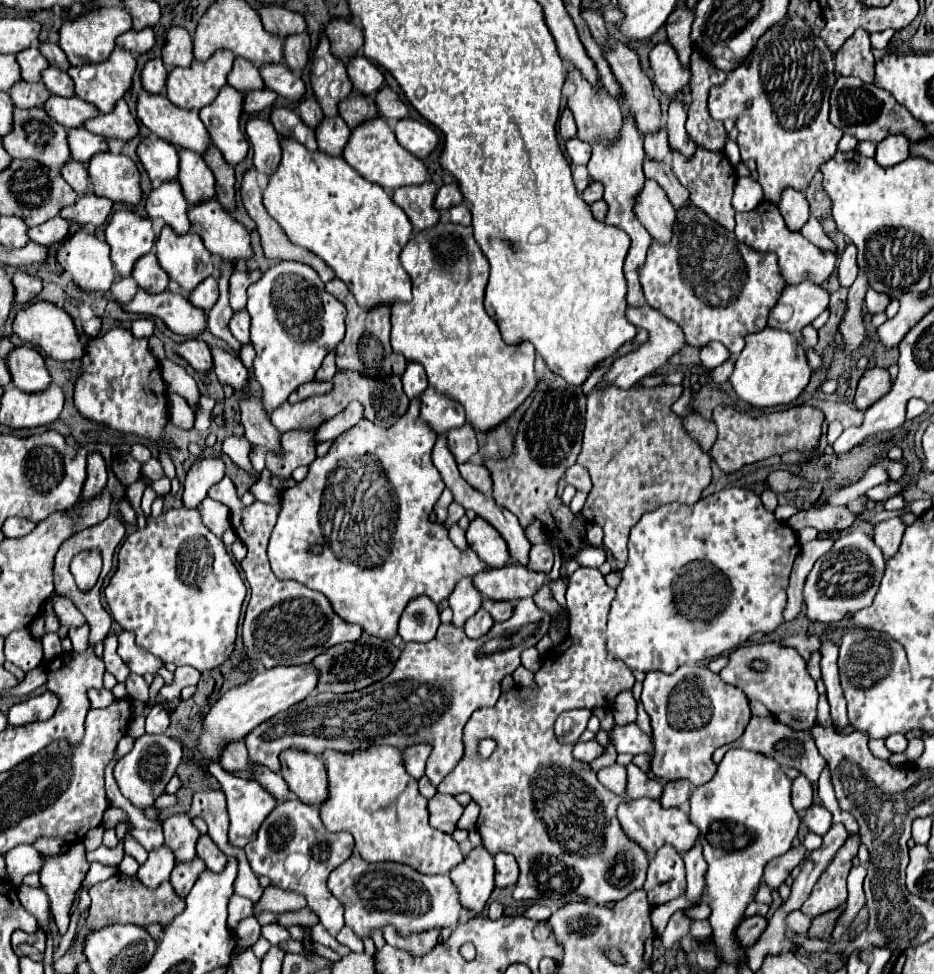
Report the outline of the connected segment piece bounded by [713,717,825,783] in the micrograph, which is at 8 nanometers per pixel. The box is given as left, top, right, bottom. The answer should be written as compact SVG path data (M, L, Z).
M753 717L751 723L747 725L745 733L729 743L729 745L723 745L719 747L715 753L713 753L713 763L719 763L719 759L723 757L723 753L731 747L741 747L741 749L749 749L749 751L757 751L757 753L765 753L765 755L785 755L785 761L777 761L781 767L791 767L791 769L799 769L811 783L817 783L823 767L825 767L825 759L821 757L821 753L817 751L815 747L815 741L811 737L809 731L793 731L791 727L783 727L783 723L779 721L773 721L773 719L757 719Z

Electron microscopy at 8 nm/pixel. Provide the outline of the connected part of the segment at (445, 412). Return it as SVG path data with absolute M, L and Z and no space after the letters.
M427 387L421 397L421 419L437 433L443 435L449 429L461 427L465 423L465 415L461 415L461 407L457 403L449 403L443 395L437 395L433 387Z

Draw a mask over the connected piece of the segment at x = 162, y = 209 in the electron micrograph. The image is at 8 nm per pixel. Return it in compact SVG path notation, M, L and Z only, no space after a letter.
M177 181L161 183L147 197L147 215L151 219L163 219L177 235L185 235L189 231L187 211L189 203L185 201Z

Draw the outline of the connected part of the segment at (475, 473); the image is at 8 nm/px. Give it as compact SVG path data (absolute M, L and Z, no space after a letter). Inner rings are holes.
M461 463L459 465L459 473L461 477L477 491L481 493L487 493L491 489L491 475L487 471L487 467L483 465L475 465L475 463Z

